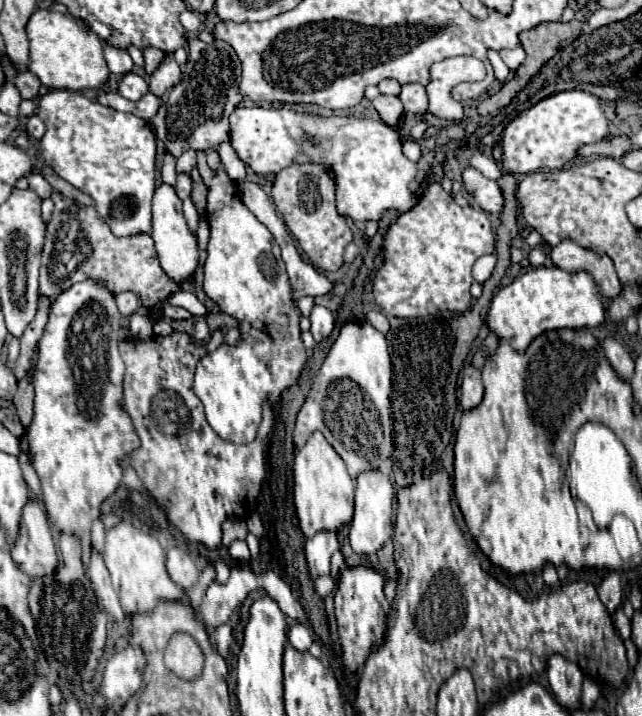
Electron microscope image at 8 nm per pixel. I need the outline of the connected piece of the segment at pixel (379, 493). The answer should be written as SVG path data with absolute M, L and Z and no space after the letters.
M377 471L361 473L357 477L357 489L355 489L355 515L349 528L349 540L351 549L357 555L373 555L377 553L383 543L393 535L393 485L387 477L383 477Z

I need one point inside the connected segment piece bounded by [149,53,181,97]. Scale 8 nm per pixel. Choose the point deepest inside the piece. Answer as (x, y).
(168, 74)

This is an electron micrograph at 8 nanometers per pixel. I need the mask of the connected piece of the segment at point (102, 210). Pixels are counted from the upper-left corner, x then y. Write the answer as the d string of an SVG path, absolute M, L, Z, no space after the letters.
M51 89L47 91L45 95L39 97L39 103L37 103L37 115L41 117L41 121L47 125L47 131L39 143L39 151L45 159L45 163L49 167L53 167L53 171L63 177L67 183L71 183L73 187L77 187L79 191L91 195L95 199L95 209L97 213L105 219L105 223L109 225L111 233L115 237L131 237L135 233L149 233L151 231L151 199L153 199L153 193L155 193L155 133L151 129L151 125L139 117L135 117L133 113L123 113L123 111L117 111L117 109L111 109L107 105L99 105L95 99L91 97L85 97L83 93L77 93L77 91L67 91L67 89Z

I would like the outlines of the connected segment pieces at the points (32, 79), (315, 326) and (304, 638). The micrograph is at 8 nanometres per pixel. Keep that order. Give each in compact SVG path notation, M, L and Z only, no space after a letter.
M17 71L13 77L7 77L7 81L11 81L19 89L21 99L37 99L41 83L31 71Z
M315 305L309 319L311 319L311 333L317 343L325 341L331 335L331 331L335 329L335 317L323 305Z
M295 623L295 625L289 627L287 639L289 639L289 645L295 647L297 651L307 651L311 647L311 643L313 643L313 639L309 635L309 629L305 625L301 625L301 623Z

